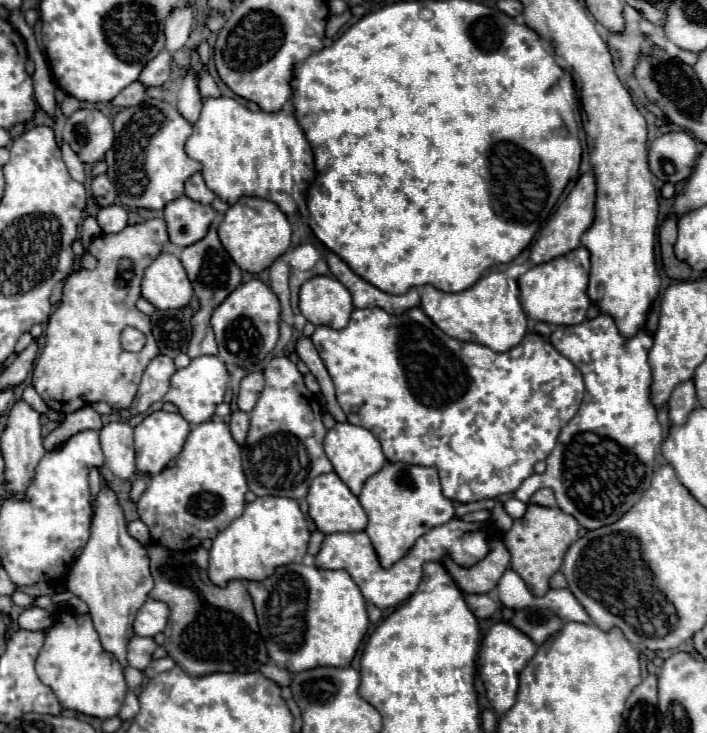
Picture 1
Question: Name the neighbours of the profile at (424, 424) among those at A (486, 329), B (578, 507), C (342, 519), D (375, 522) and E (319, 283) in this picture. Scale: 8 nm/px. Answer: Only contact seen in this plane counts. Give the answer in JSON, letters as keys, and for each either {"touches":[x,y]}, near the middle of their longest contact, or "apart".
{"A":{"touches":[468,341]},"B":{"touches":[582,396]},"C":"apart","D":{"touches":[431,468]},"E":{"touches":[336,328]}}

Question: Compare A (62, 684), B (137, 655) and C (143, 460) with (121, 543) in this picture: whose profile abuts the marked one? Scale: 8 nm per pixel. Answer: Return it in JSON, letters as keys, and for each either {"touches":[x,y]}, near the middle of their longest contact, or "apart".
{"A":{"touches":[107,651]},"B":{"touches":[127,657]},"C":"apart"}

